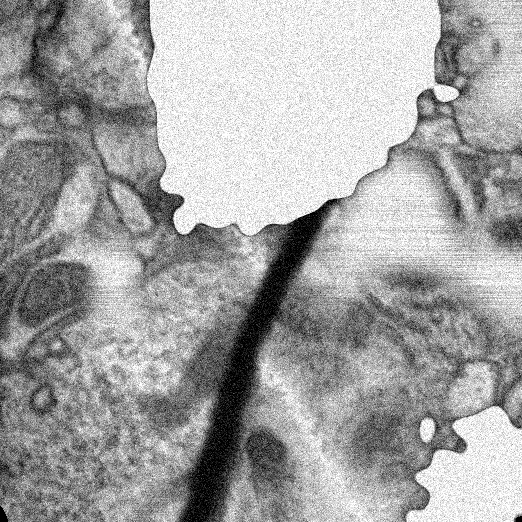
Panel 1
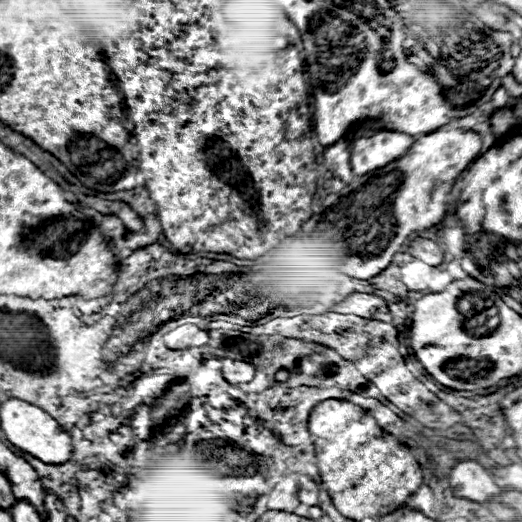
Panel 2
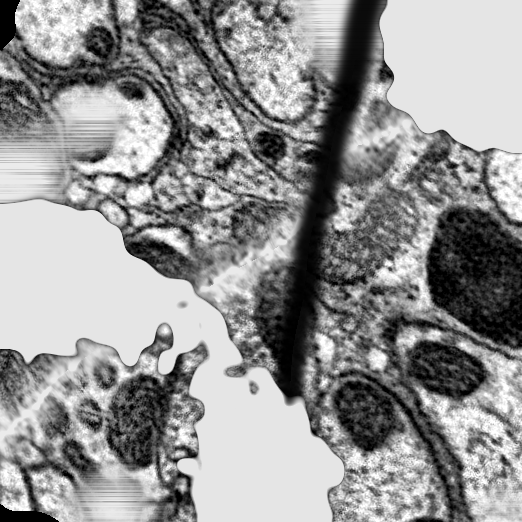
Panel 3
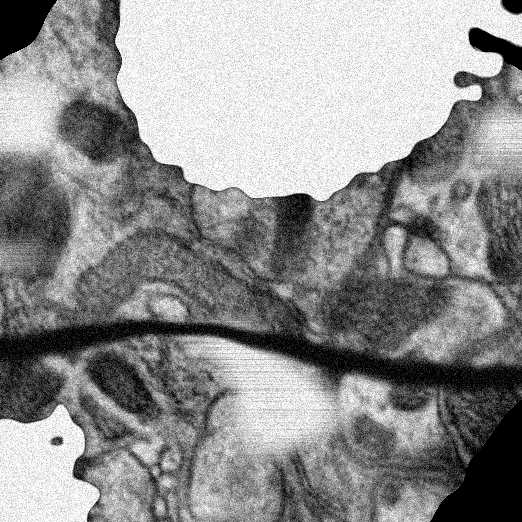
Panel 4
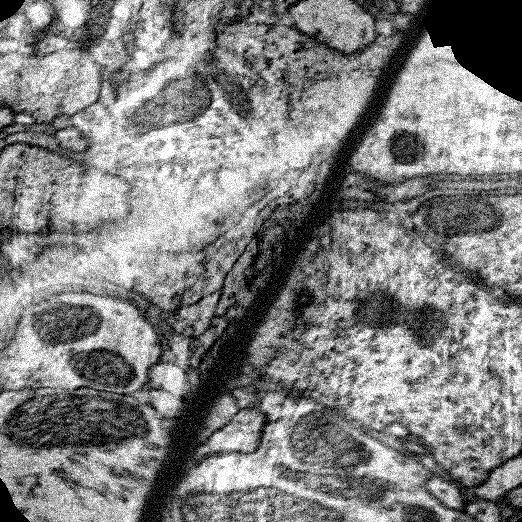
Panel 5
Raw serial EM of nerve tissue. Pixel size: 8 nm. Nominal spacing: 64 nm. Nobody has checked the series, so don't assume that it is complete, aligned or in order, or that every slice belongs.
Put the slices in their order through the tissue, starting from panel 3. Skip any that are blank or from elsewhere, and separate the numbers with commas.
3, 4, 2, 1, 5

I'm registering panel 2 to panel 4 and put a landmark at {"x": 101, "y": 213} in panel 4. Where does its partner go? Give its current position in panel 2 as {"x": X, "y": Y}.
{"x": 84, "y": 301}

